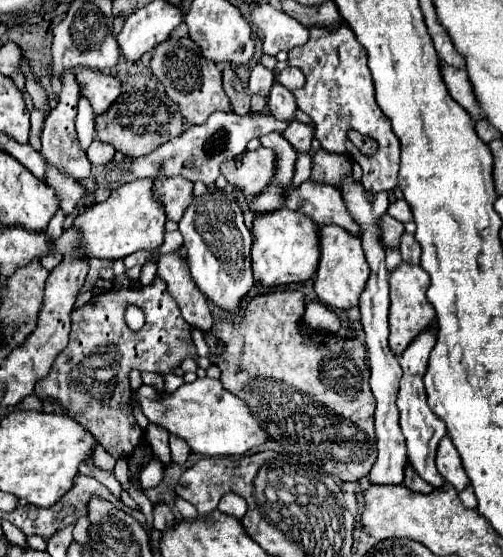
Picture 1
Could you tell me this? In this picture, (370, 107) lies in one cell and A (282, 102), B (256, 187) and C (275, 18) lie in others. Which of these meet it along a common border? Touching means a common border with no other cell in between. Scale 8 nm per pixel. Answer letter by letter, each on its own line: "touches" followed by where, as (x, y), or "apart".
A: touches (294, 100)
B: apart
C: touches (303, 43)

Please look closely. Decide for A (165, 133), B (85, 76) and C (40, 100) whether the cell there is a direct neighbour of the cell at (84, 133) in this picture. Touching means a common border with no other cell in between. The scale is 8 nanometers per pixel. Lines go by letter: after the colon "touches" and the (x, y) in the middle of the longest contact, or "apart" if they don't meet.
A: touches (94, 126)
B: touches (89, 104)
C: apart

